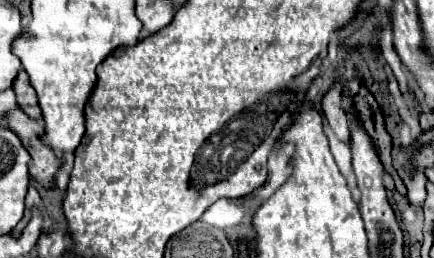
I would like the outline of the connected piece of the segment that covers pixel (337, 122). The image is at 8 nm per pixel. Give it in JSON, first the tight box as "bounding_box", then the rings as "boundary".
{"bounding_box":[322,83,350,143],"boundary":[[[336,83],[332,85],[332,89],[324,95],[322,99],[322,111],[324,111],[324,117],[330,125],[330,129],[334,131],[334,135],[342,141],[342,143],[348,143],[350,139],[350,129],[348,129],[348,119],[346,119],[346,111],[342,107],[342,101],[340,101],[340,93],[342,93],[342,87]]]}

